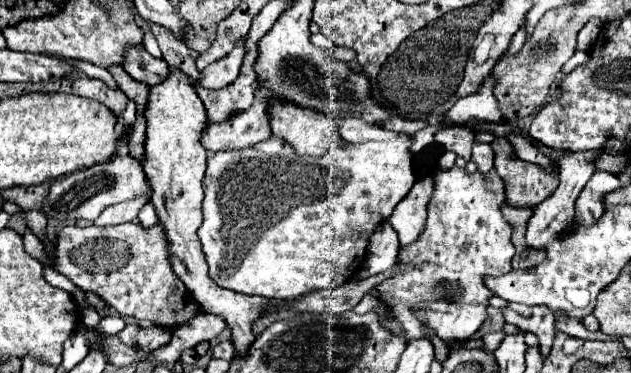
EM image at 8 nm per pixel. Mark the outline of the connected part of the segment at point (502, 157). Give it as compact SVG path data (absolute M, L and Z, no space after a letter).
M503 138L493 140L491 146L495 152L495 168L507 184L505 194L507 194L509 206L515 206L515 208L537 206L547 196L553 194L555 186L559 184L557 172L547 174L537 164L511 158L513 146Z

